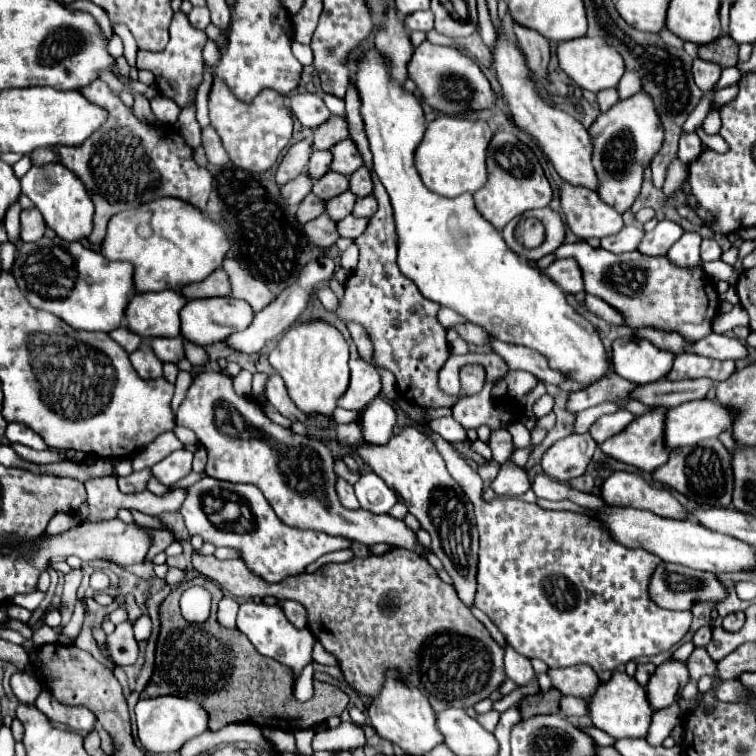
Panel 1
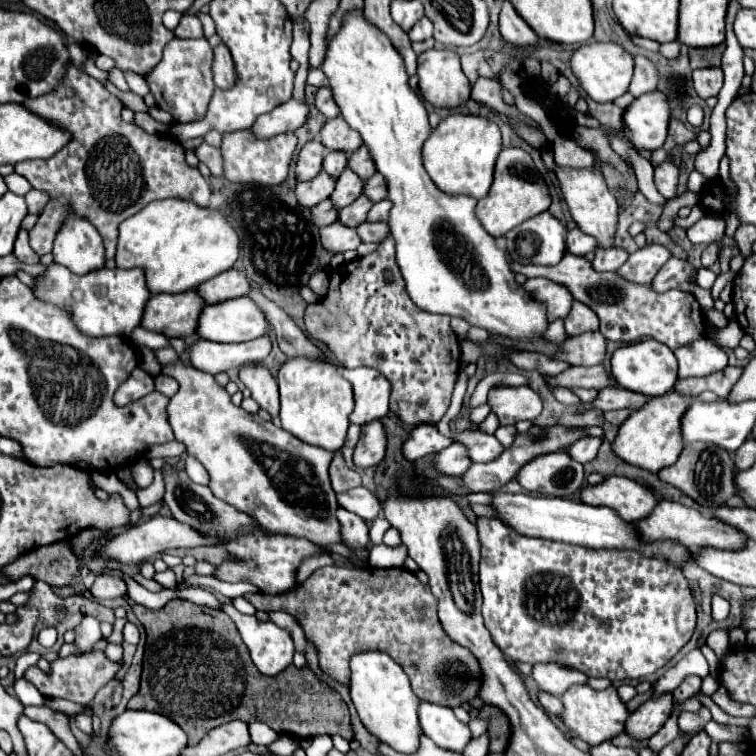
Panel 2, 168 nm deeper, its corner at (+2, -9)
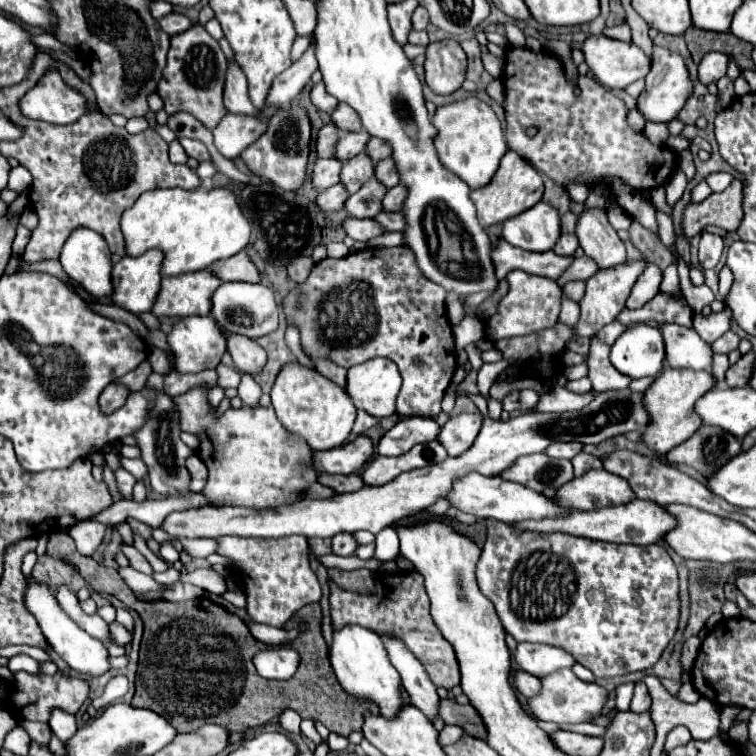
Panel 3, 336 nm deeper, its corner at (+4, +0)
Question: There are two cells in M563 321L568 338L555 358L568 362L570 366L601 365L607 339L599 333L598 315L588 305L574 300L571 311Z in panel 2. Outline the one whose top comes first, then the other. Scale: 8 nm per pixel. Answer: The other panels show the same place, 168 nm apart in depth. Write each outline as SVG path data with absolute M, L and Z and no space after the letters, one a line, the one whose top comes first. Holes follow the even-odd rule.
M574 300L571 311L568 312L568 316L563 321L569 338L600 330L598 315L588 305L576 300Z
M588 332L563 342L562 350L555 358L568 362L570 366L601 365L606 353L605 337L596 332Z

